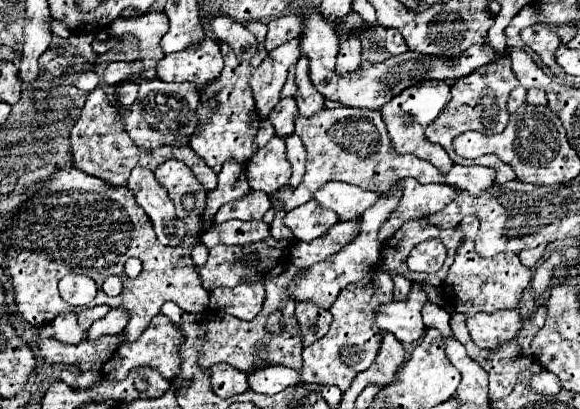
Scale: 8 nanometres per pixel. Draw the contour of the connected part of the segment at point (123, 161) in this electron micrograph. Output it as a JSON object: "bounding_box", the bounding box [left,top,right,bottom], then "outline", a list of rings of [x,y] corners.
{"bounding_box":[71,89,217,191],"outline":[[[93,89],[81,109],[81,117],[77,119],[75,127],[71,129],[71,149],[73,149],[73,163],[87,175],[99,177],[103,181],[107,181],[113,187],[125,185],[127,177],[131,173],[131,169],[137,166],[137,163],[151,171],[167,161],[167,159],[179,159],[183,163],[187,163],[187,167],[195,173],[195,177],[201,181],[201,185],[211,191],[211,187],[215,187],[215,179],[217,173],[211,171],[211,167],[207,167],[207,163],[191,149],[191,147],[175,147],[175,145],[167,145],[167,147],[157,147],[154,151],[146,152],[135,147],[133,139],[127,135],[127,131],[123,131],[123,125],[119,123],[119,115],[115,115],[115,107],[109,101],[111,97],[103,91],[103,89]]]}

